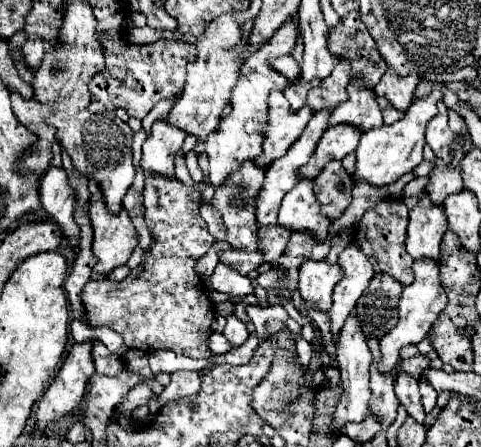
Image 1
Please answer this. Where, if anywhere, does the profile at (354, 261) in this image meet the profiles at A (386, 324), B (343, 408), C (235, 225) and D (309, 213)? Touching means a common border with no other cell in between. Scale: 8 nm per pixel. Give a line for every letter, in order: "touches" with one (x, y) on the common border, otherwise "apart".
A: touches (364, 291)
B: touches (343, 325)
C: apart
D: apart

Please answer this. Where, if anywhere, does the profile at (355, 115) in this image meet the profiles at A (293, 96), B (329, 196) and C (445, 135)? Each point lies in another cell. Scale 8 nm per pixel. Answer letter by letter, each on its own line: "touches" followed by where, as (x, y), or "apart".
A: apart
B: apart
C: apart

